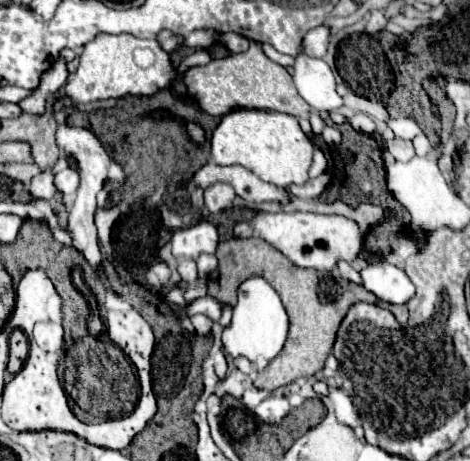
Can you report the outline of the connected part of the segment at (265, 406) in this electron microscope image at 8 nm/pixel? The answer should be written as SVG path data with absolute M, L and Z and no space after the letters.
M270 395L254 409L254 415L264 423L280 423L288 415L288 411L290 411L290 405L286 397Z

